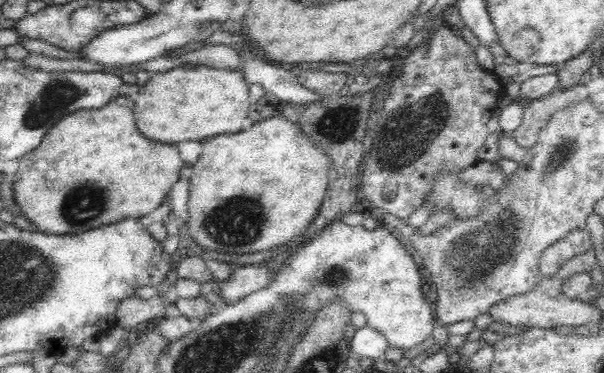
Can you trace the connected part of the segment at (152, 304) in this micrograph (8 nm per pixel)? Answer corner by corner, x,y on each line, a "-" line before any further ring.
172,294
163,297
155,295
149,299
142,299
137,295
125,297
117,307
116,324
133,333
149,320
160,319
163,309
174,303
172,298

